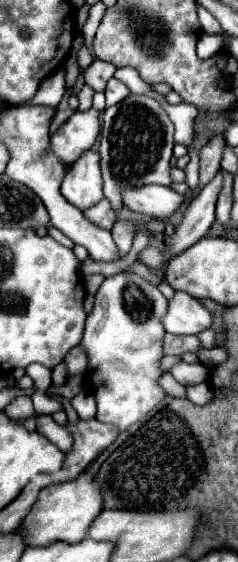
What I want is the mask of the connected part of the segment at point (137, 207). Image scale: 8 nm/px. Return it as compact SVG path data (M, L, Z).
M147 184L145 188L125 188L121 196L125 200L125 206L131 208L133 212L159 220L169 218L183 204L181 194L159 184L157 186Z

